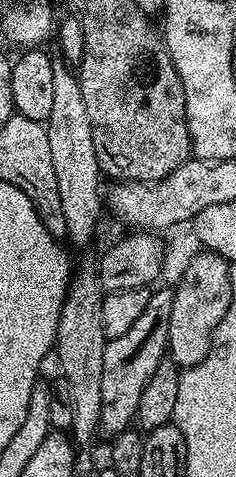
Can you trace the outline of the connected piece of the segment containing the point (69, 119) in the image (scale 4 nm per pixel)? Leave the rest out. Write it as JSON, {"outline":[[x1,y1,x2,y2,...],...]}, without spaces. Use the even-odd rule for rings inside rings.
{"outline":[[62,59,53,60,53,108,45,122,49,138,50,157,53,158,54,175,57,178,58,195,62,202,62,214,66,216,66,239,69,244,84,247,96,235,100,227,100,205,104,195,100,193,102,172,94,149,90,117,82,98,77,74]]}

